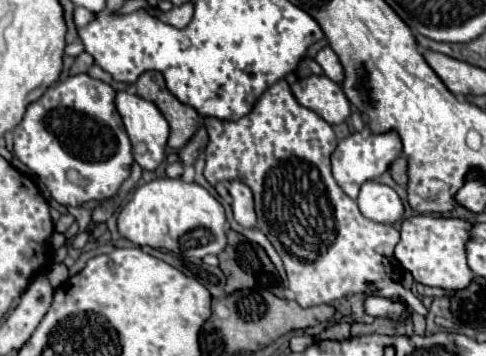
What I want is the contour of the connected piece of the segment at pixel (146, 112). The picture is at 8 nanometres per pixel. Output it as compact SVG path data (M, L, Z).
M120 91L116 95L116 107L122 115L132 145L146 143L146 153L138 155L136 163L142 169L154 171L164 161L170 131L168 121L152 101L146 101L138 95L130 95L126 91Z

